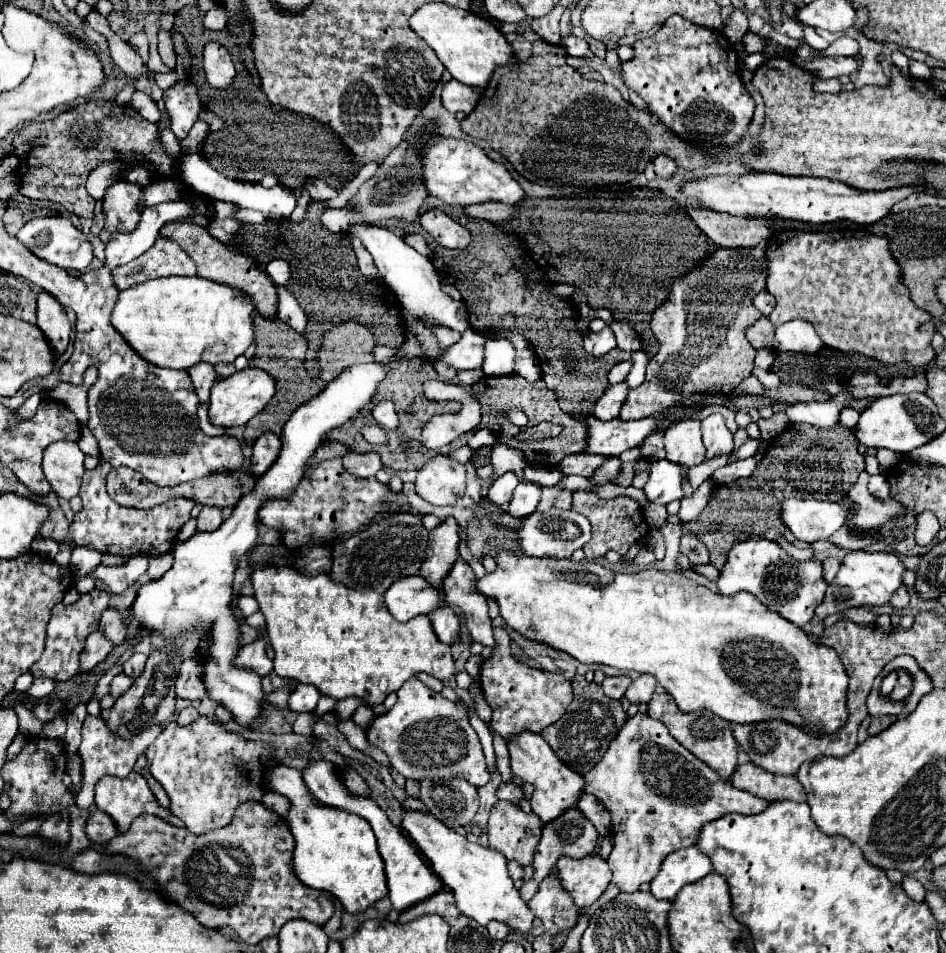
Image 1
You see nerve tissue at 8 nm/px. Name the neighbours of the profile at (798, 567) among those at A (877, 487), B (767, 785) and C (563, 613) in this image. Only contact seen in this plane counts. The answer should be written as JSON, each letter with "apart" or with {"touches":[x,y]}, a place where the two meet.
{"A":"apart","B":"apart","C":{"touches":[764,604]}}

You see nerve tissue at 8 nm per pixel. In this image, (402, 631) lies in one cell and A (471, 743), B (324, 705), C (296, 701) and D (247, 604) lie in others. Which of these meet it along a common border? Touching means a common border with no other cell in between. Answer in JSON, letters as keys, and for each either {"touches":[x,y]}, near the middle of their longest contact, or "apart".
{"A":{"touches":[404,682]},"B":{"touches":[330,696]},"C":{"touches":[314,686]},"D":{"touches":[257,601]}}

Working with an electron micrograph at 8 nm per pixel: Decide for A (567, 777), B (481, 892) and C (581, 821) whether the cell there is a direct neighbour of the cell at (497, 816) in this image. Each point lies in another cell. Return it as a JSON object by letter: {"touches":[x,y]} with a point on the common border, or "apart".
{"A":{"touches":[538,816]},"B":{"touches":[499,852]},"C":{"touches":[537,844]}}

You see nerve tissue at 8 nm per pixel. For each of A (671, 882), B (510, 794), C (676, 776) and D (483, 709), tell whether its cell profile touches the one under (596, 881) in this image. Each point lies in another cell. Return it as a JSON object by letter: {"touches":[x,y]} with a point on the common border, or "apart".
{"A":"apart","B":"apart","C":{"touches":[610,870]},"D":"apart"}

